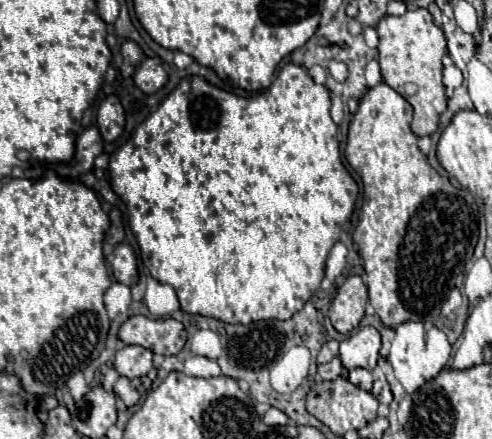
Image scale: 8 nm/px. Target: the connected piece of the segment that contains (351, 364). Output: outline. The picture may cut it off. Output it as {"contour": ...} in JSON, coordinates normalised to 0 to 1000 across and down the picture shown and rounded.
{"contour":[[[740,743],[691,779],[687,811],[695,820],[695,834],[707,843],[720,838],[756,843],[768,820],[768,797],[772,797],[768,752],[756,743]]]}

